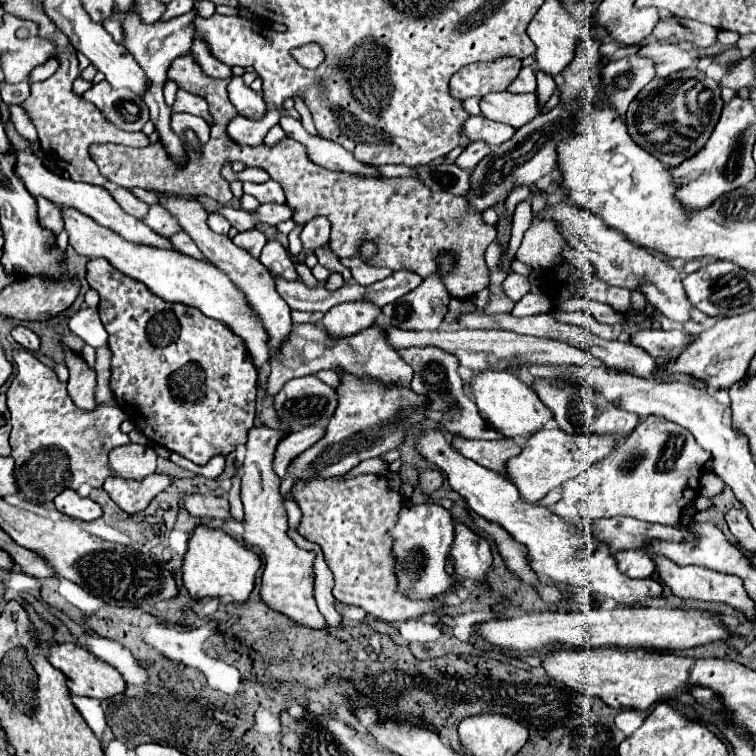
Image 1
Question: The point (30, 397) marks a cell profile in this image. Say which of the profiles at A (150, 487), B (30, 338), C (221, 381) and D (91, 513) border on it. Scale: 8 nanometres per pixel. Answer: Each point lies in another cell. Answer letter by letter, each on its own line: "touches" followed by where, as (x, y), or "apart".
A: touches (106, 478)
B: touches (26, 349)
C: touches (123, 410)
D: touches (61, 492)

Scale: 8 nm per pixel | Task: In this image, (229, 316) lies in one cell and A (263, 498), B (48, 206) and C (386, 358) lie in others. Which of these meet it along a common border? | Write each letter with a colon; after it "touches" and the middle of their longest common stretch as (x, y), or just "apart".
A: touches (275, 429)
B: touches (63, 218)
C: touches (267, 384)

